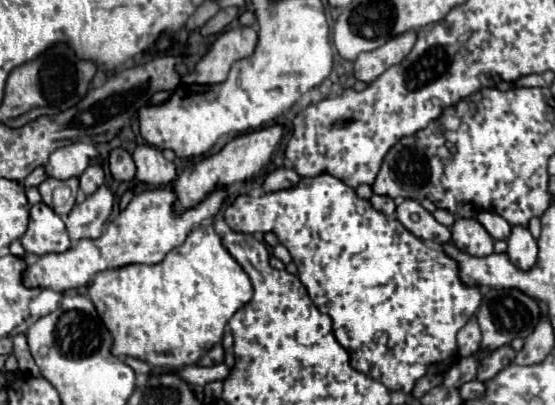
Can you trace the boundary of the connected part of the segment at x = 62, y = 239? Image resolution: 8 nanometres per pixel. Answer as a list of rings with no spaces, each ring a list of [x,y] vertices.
[[[43,202],[31,206],[29,228],[23,234],[21,244],[27,254],[35,254],[35,256],[65,252],[71,248],[65,222],[53,212],[53,208],[49,208]]]

